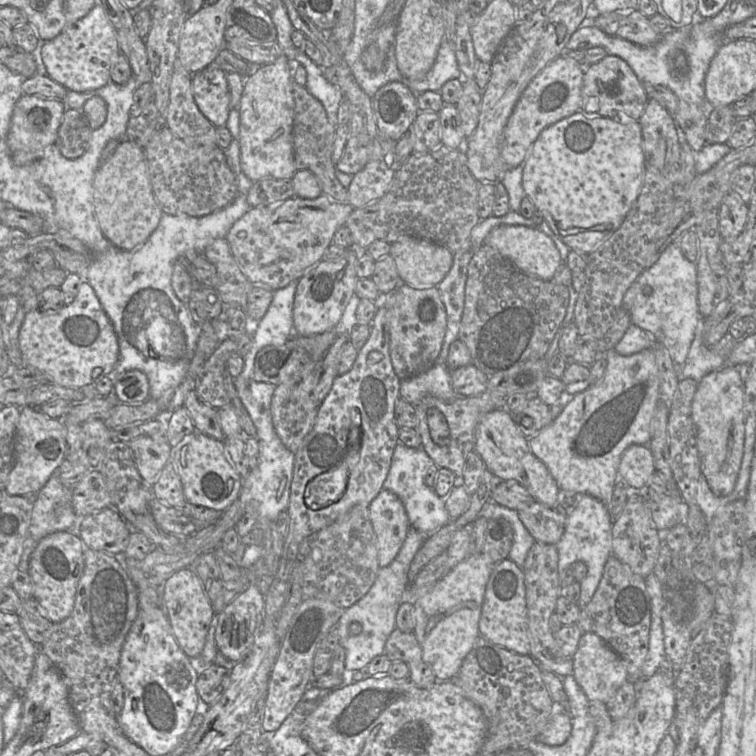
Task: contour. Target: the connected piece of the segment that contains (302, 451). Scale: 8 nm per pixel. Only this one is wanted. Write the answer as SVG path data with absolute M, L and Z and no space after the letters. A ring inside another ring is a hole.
M392 292L382 294L377 311L370 324L370 335L357 353L352 368L338 375L327 396L317 409L312 430L294 453L293 476L290 486L287 513L289 523L284 537L282 554L272 583L264 594L264 619L262 627L274 627L285 598L285 589L294 563L298 558L298 546L309 535L332 524L356 505L369 507L371 501L383 489L390 469L394 449L399 442L395 423L395 402L400 397L401 380L396 376L389 354L389 328L391 311L395 302ZM353 426L360 428L361 437L356 445L348 444L348 434ZM333 468L347 469L348 484L342 497L327 507L313 510L304 502L307 483L319 474Z

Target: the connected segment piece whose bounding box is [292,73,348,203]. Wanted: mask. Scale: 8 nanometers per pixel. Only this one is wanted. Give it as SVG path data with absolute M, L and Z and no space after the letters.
M292 73L292 93L293 93L293 98L294 98L293 150L294 150L294 160L295 160L297 170L304 170L304 169L310 170L319 178L322 194L328 196L332 200L340 202L340 203L348 203L347 189L344 186L342 186L342 184L337 179L337 177L335 175L336 167L335 167L335 164L332 162L332 151L333 151L333 146L334 146L336 127L333 126L329 122L327 113L326 113L325 108L323 107L322 103L318 99L316 99L314 96L312 96L309 93L309 91L306 89L305 86L301 86L298 83L293 81L293 73Z

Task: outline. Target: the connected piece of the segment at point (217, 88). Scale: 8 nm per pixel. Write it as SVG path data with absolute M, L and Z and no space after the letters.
M209 68L193 74L192 95L200 112L217 128L225 126L230 109L230 90L226 73Z

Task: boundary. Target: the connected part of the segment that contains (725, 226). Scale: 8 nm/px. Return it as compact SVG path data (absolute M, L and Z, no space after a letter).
M730 191L718 210L719 231L724 240L734 240L743 231L748 219L748 204Z

